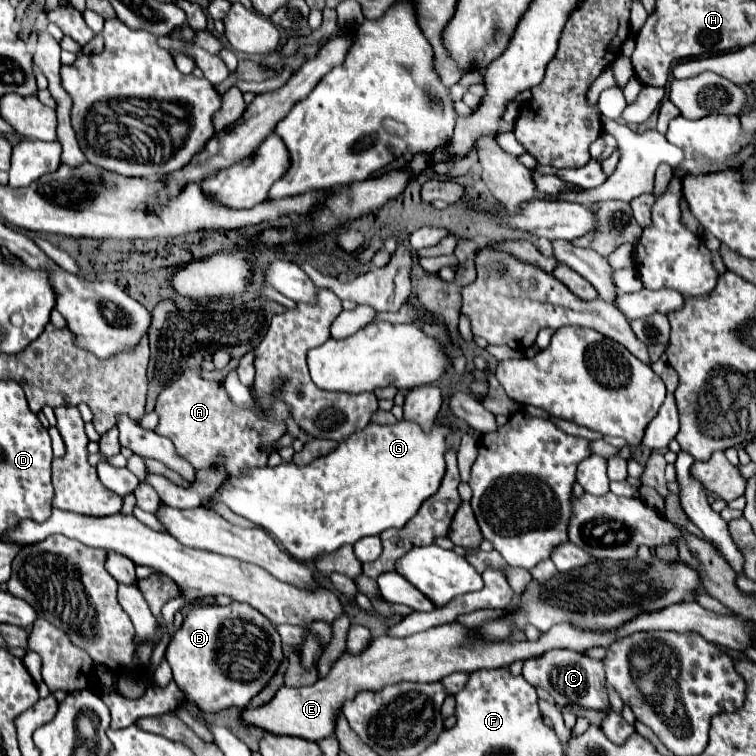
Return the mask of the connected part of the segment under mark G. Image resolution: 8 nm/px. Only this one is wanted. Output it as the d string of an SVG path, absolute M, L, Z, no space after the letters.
M397 421L395 425L373 425L373 423L371 423L371 425L367 425L363 431L351 435L349 439L345 439L345 441L341 443L341 447L337 447L331 455L319 457L319 459L315 459L313 463L303 465L303 467L301 467L301 465L295 465L295 463L281 463L281 465L277 465L277 467L259 467L259 469L245 471L243 477L231 479L231 481L223 487L223 491L217 491L217 493L213 495L213 499L215 499L215 501L223 501L233 513L237 513L237 515L249 519L249 521L255 523L257 527L261 527L261 529L265 529L267 533L271 533L271 535L283 545L283 549L285 549L289 555L293 555L297 561L307 563L307 561L317 559L317 557L323 555L323 553L333 553L333 551L337 551L341 545L347 545L347 543L353 545L353 543L357 543L359 539L369 537L369 535L379 535L381 531L385 531L385 529L389 529L389 527L403 527L403 525L419 511L421 503L423 503L425 499L429 499L429 497L439 489L439 485L441 485L441 479L443 479L443 473L445 473L445 459L443 459L443 453L445 453L445 447L447 447L447 445L445 445L447 433L449 433L449 431L447 431L445 427L441 427L441 425L435 425L429 433L423 433L419 425L413 425L413 423L407 423L407 421Z

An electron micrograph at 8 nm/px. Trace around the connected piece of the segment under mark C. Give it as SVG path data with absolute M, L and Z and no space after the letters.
M551 649L541 657L527 659L523 665L523 677L533 685L549 691L555 699L557 707L565 707L567 703L579 703L585 709L607 711L609 709L609 695L605 687L605 671L603 661L595 661L585 657L583 653L575 653L569 649Z

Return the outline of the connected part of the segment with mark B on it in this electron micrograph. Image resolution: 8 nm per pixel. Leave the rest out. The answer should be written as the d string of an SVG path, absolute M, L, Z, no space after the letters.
M231 603L227 607L221 605L199 605L189 611L183 625L173 633L165 659L173 669L173 681L183 691L183 695L195 703L205 713L217 713L229 707L247 707L253 695L257 695L265 683L273 677L279 663L283 661L281 651L281 637L275 631L273 623L259 615L251 605L247 603Z

